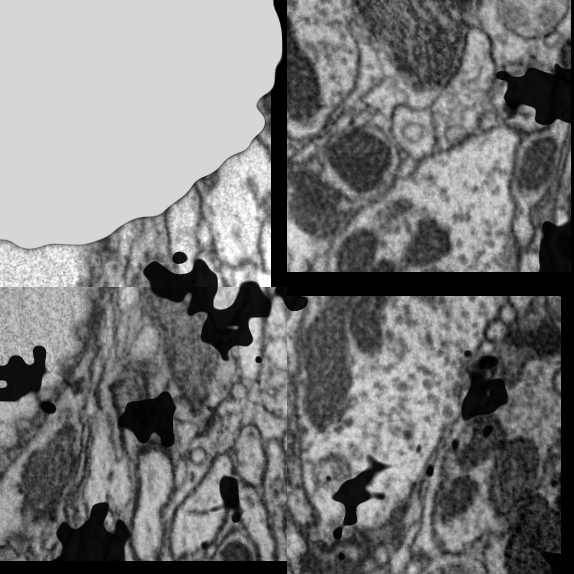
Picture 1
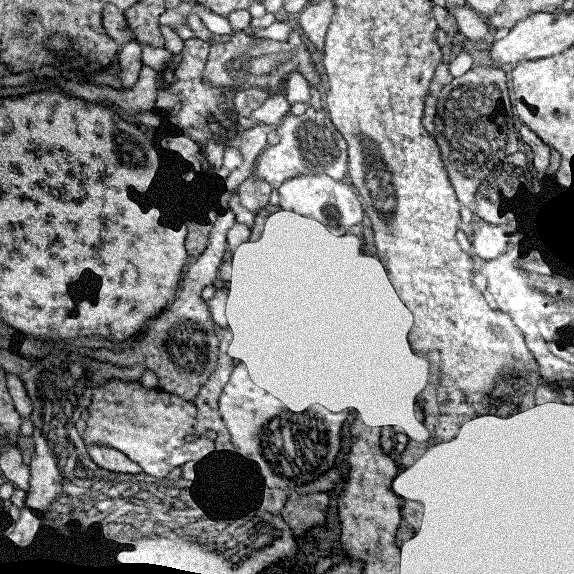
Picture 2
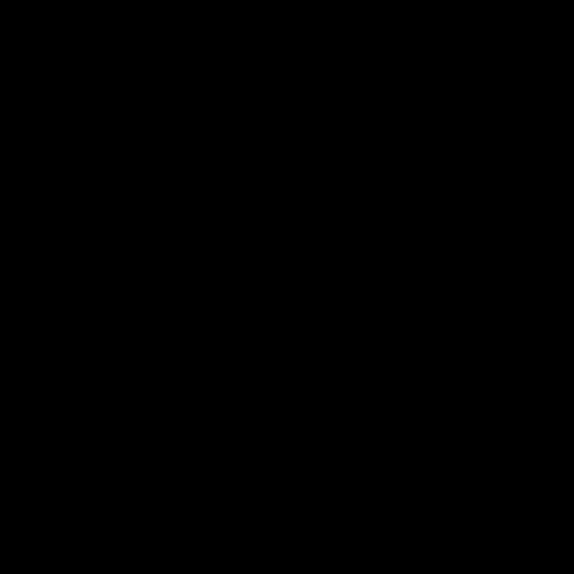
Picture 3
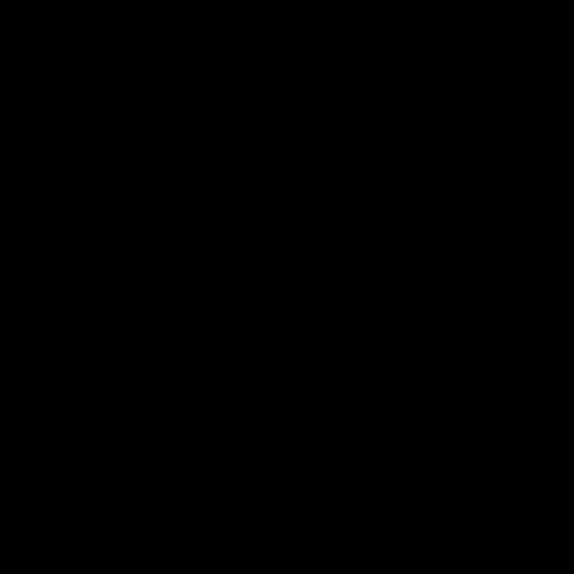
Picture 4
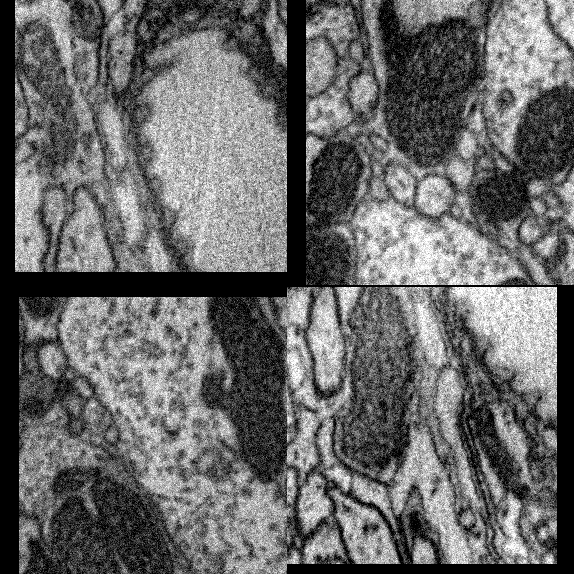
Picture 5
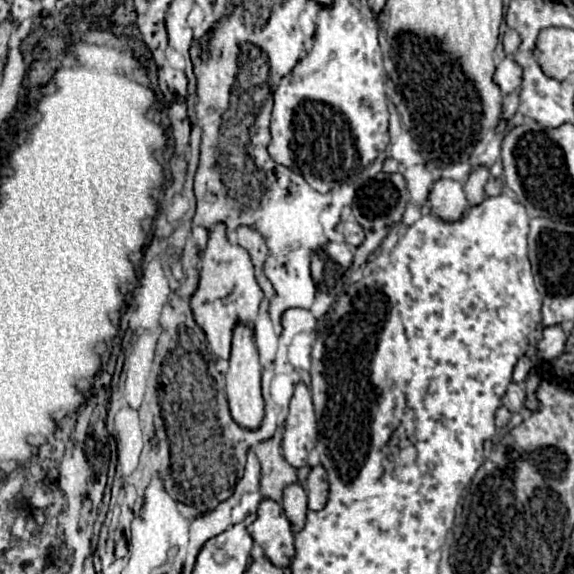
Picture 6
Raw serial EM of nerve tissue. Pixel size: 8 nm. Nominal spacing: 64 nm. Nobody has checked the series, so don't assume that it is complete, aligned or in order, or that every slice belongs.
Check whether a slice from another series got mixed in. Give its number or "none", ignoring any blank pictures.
2

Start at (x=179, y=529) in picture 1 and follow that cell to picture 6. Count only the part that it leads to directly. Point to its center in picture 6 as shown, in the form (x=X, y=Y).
(x=220, y=569)

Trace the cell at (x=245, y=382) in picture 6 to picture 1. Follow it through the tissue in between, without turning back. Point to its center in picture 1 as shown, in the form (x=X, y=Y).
(x=226, y=287)

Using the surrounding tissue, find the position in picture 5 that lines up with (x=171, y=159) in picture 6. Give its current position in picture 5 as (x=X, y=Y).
(x=125, y=127)

